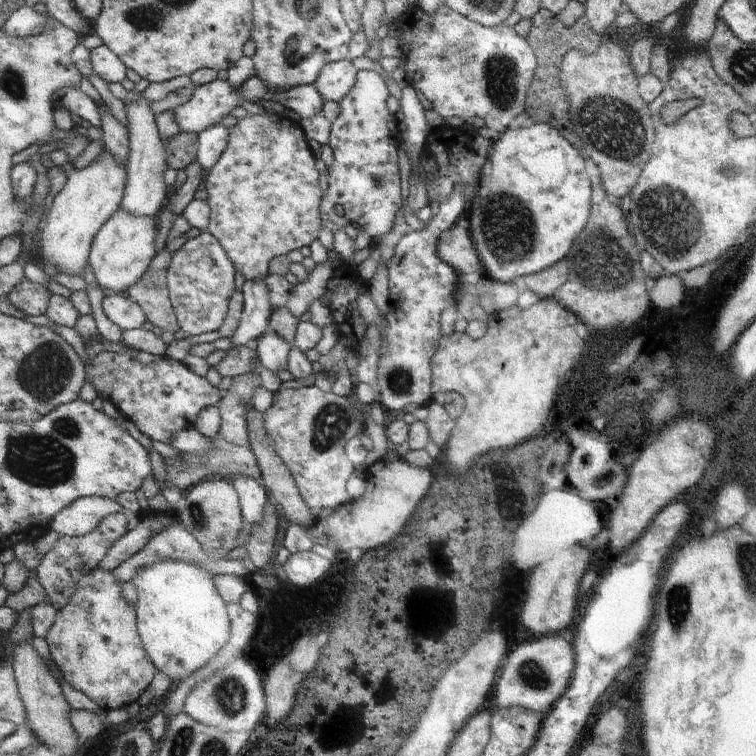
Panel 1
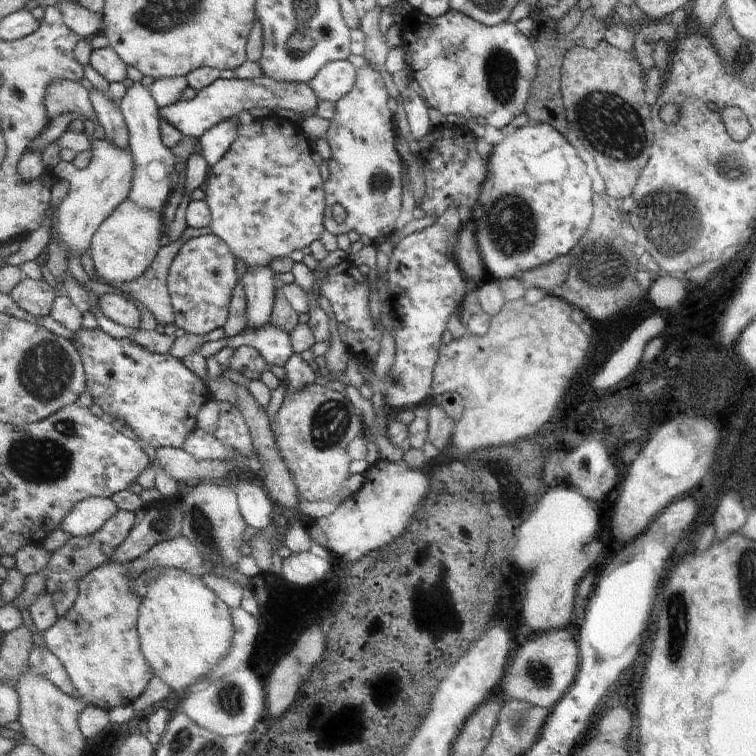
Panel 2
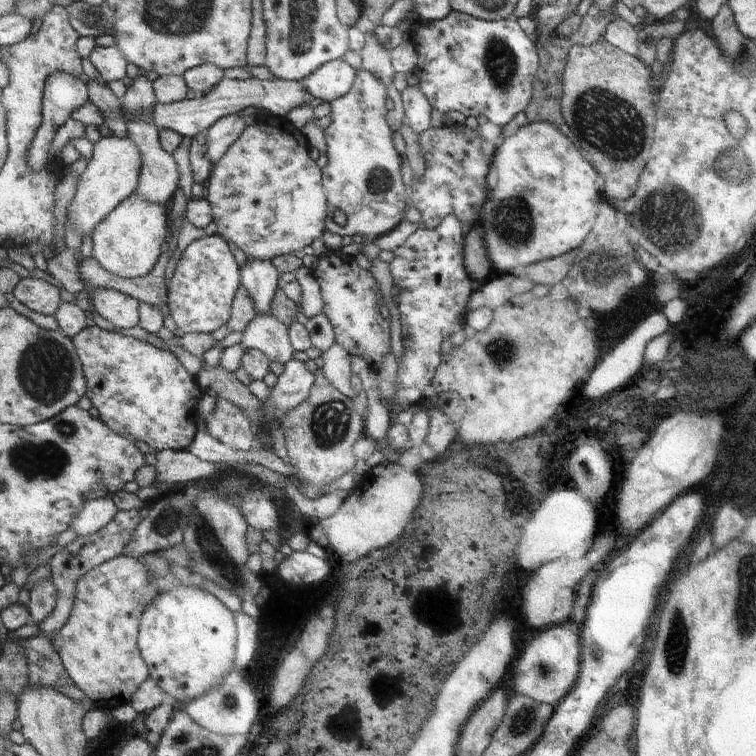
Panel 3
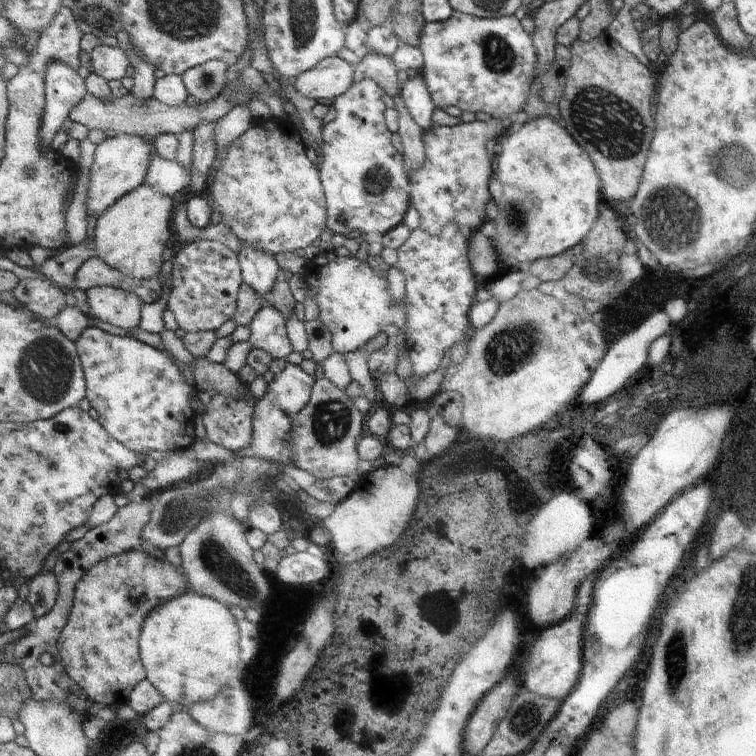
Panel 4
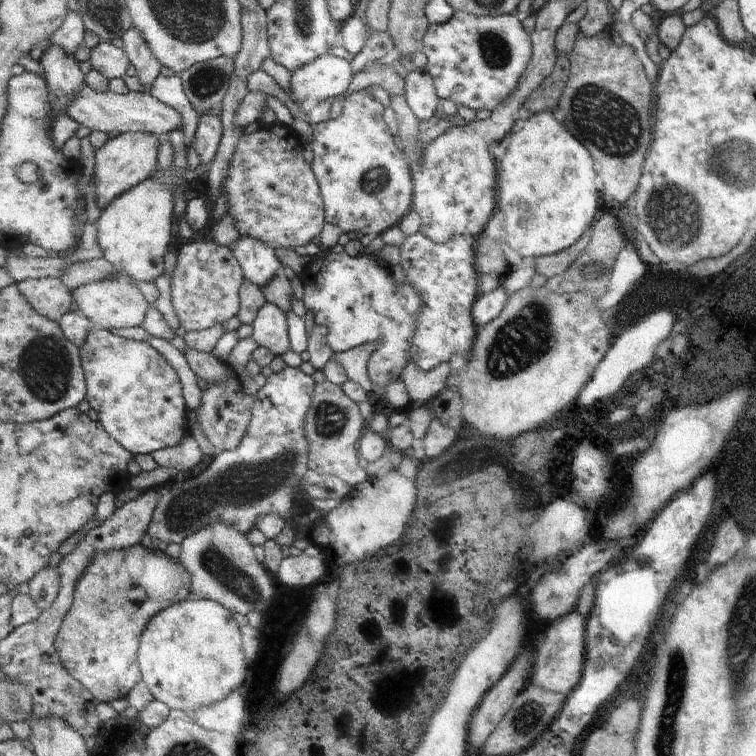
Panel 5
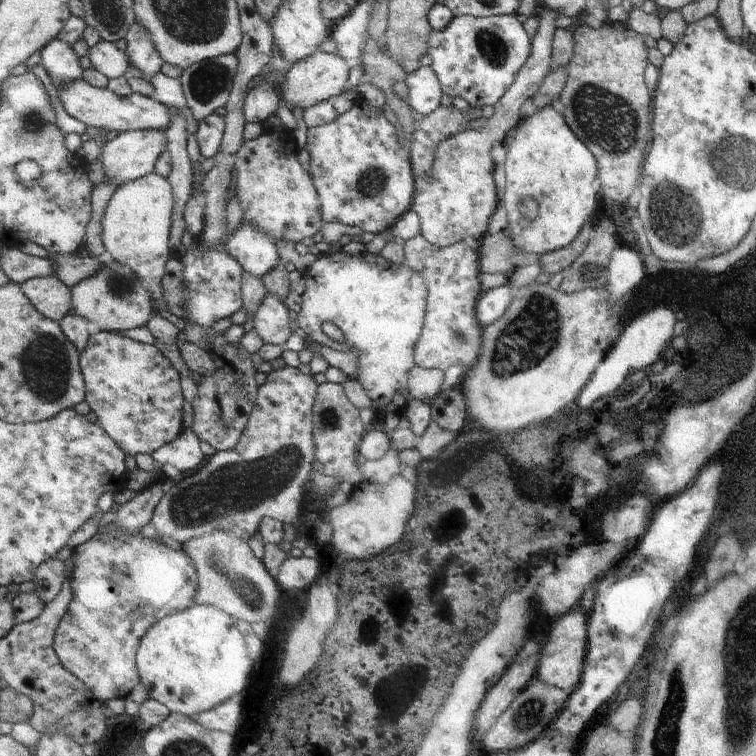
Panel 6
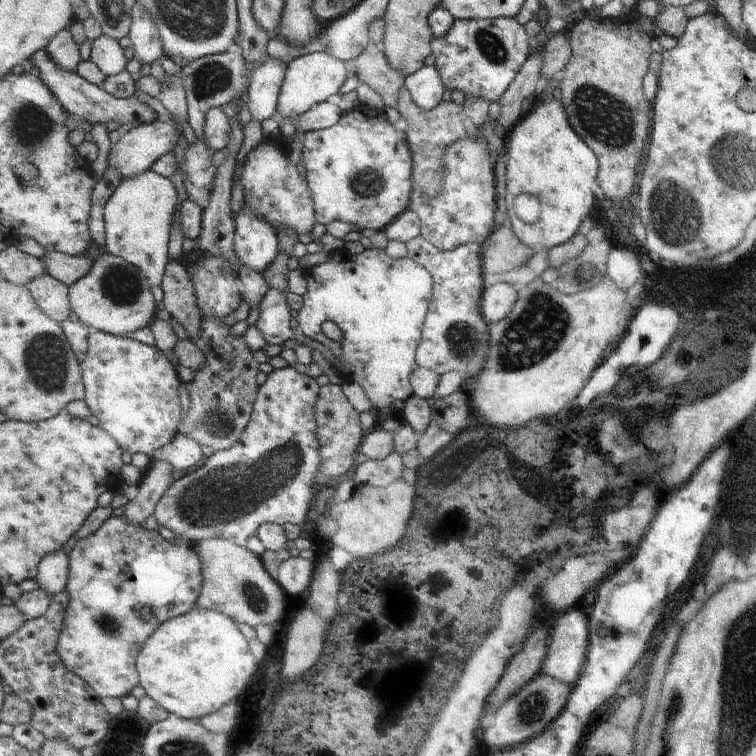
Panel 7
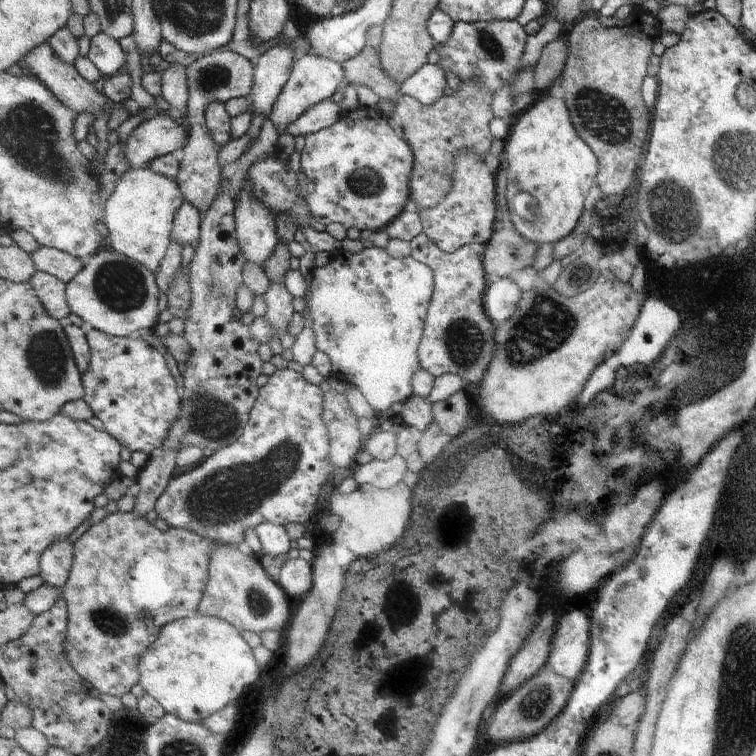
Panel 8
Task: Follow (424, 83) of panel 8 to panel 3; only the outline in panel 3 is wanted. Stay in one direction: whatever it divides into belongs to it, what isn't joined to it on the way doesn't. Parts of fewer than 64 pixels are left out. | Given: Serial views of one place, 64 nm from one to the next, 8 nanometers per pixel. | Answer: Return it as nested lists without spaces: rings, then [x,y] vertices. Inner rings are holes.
[[[407,86],[401,92],[401,101],[406,114],[405,119],[417,135],[423,135],[431,126],[431,110],[434,107],[429,103],[420,86],[418,88]]]

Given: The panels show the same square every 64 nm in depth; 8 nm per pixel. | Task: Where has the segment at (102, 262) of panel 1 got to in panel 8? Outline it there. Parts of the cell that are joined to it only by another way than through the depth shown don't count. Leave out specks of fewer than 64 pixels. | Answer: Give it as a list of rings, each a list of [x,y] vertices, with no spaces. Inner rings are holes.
[[[148,166],[131,167],[117,178],[115,192],[108,199],[105,210],[110,250],[141,262],[157,277],[172,244],[171,234],[177,211],[184,204],[184,194],[176,179],[159,174]]]

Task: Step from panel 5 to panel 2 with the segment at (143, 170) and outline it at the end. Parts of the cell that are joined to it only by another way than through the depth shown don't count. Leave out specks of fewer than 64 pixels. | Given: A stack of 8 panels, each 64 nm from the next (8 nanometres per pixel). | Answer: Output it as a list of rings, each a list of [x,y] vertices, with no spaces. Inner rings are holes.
[[[109,140],[92,141],[92,156],[84,169],[79,169],[72,161],[60,161],[54,174],[65,179],[69,184],[69,192],[57,208],[57,234],[61,246],[69,254],[83,256],[92,246],[93,237],[101,225],[112,216],[113,212],[128,198],[133,190],[135,178],[135,158],[131,148],[119,148]]]

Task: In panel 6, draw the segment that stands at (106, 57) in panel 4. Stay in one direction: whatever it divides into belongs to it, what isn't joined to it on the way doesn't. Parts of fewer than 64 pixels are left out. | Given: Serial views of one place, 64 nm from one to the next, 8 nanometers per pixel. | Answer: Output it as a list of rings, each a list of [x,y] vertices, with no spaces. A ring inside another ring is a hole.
[[[101,40],[89,48],[92,66],[103,72],[108,79],[119,78],[127,74],[130,65],[128,53],[119,50],[115,42]]]

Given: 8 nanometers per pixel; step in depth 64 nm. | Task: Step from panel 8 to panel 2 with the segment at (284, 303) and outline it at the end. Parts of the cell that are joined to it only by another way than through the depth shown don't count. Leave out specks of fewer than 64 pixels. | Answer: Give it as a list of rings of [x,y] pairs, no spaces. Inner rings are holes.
[[[267,322],[263,328],[247,327],[240,335],[229,337],[226,346],[238,349],[241,344],[259,350],[270,367],[285,367],[287,361],[295,354],[288,332],[275,326],[273,322]]]

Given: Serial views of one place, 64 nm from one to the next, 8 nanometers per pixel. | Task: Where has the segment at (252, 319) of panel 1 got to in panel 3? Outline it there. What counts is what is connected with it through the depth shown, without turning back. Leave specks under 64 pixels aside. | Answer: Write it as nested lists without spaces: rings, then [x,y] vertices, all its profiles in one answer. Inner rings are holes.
[[[247,257],[242,270],[242,286],[250,293],[257,314],[272,313],[272,303],[279,286],[280,273],[271,261]]]

